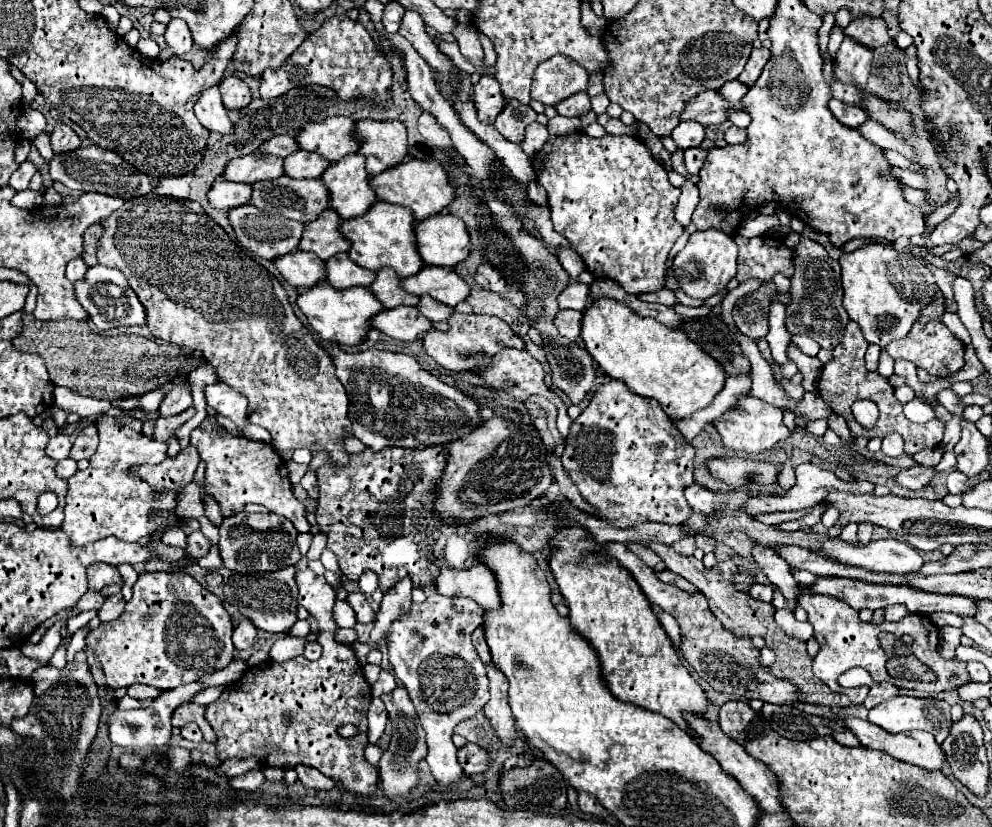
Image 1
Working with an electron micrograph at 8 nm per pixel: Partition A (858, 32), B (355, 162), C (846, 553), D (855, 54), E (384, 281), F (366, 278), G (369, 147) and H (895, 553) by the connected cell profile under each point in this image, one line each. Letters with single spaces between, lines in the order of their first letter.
A
B
C H
D
E
F
G

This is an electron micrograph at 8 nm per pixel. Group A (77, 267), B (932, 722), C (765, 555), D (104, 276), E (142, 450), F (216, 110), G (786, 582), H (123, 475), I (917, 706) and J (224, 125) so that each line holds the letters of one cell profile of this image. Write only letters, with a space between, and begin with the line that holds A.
A
B I
C G
D
E H
F J

